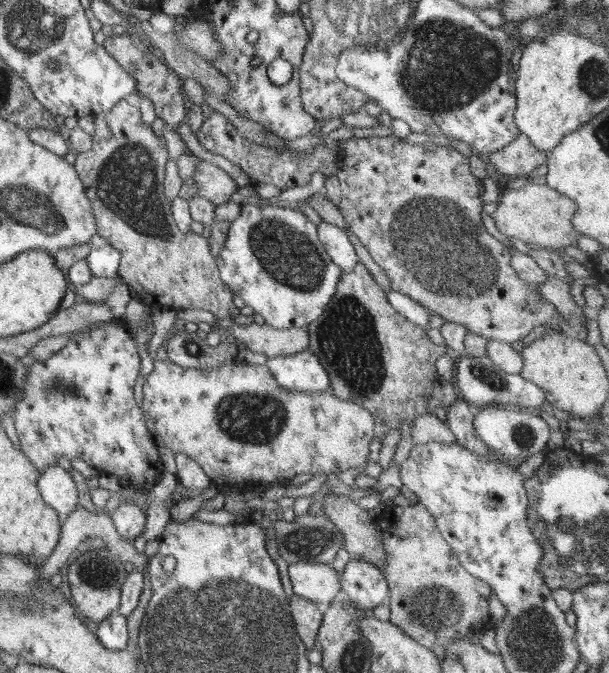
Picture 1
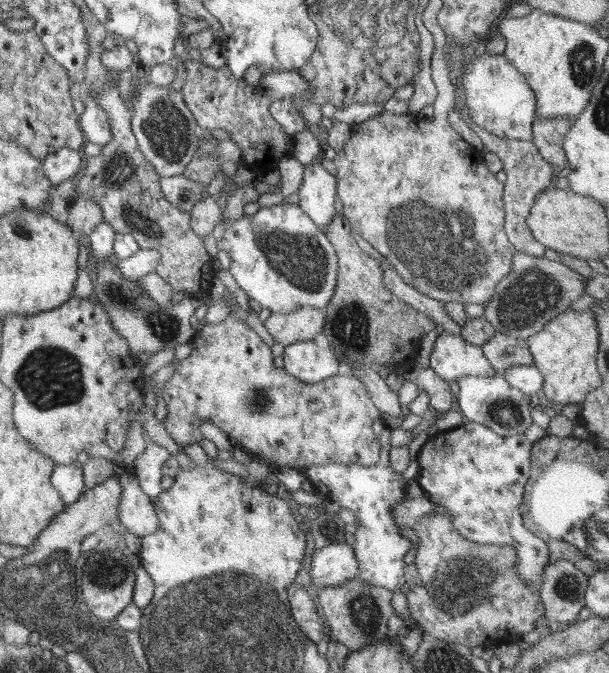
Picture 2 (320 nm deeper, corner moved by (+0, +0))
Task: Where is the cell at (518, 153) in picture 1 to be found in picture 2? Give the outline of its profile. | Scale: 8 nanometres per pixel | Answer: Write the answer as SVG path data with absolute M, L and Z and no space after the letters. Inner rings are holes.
M537 117L532 124L532 142L538 147L541 157L554 167L568 167L563 144L574 120Z

